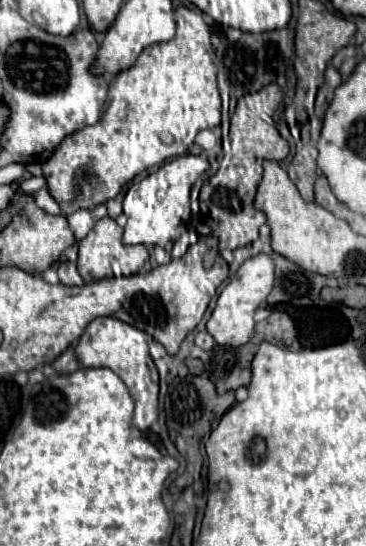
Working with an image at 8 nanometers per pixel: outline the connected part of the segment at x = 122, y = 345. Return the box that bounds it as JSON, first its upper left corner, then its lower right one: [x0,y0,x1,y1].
[74,317,158,431]

